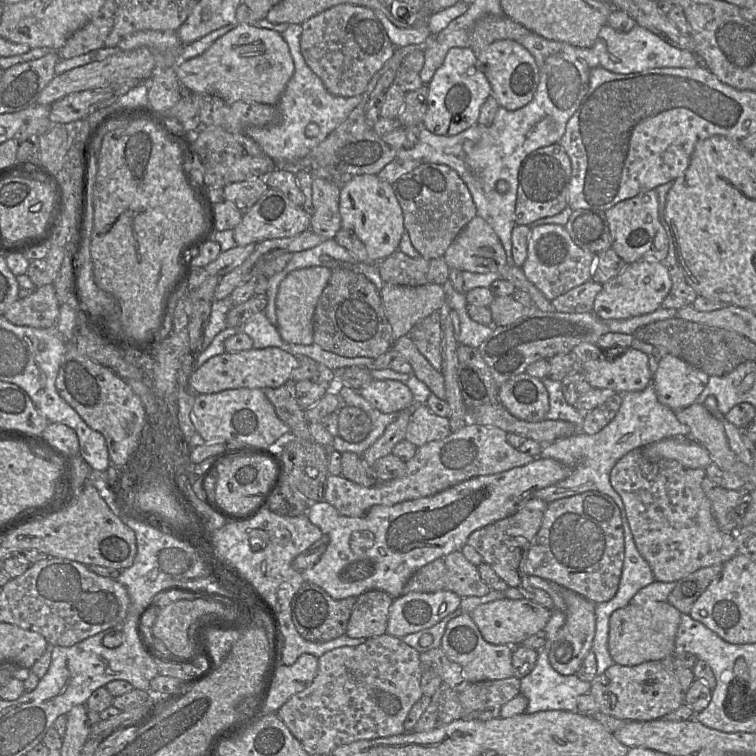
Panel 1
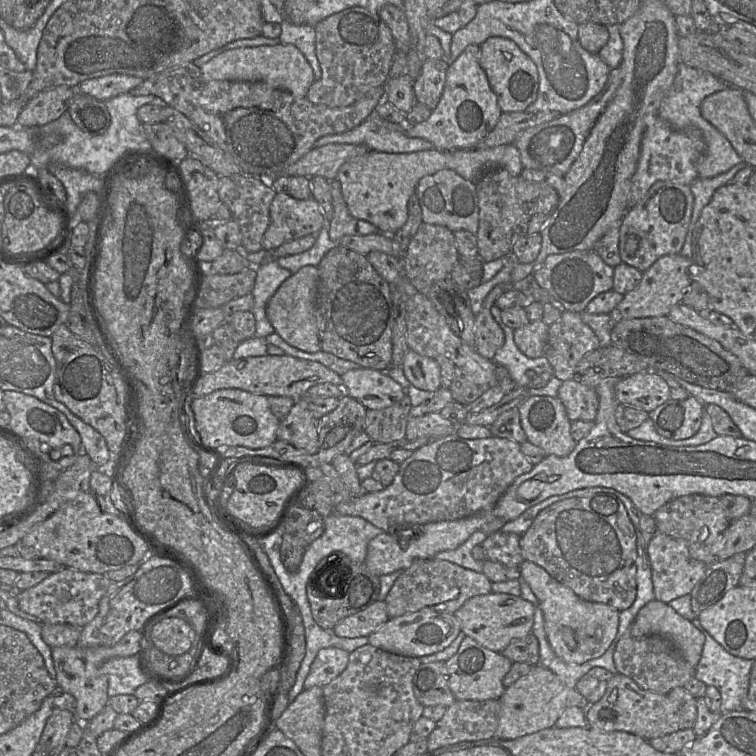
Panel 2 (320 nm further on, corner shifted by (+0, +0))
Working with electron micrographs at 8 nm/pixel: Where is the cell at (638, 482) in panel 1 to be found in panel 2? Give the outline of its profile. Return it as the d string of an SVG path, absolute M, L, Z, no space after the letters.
M656 531L649 541L648 557L655 599L665 603L687 594L690 595L708 567L704 562L690 555L688 544L684 539L671 537L660 531Z

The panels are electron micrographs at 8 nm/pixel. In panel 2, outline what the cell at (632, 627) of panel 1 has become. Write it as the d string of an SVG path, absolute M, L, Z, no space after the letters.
M657 599L645 604L634 621L645 635L659 635L671 641L676 651L693 667L699 663L705 637L692 621Z

